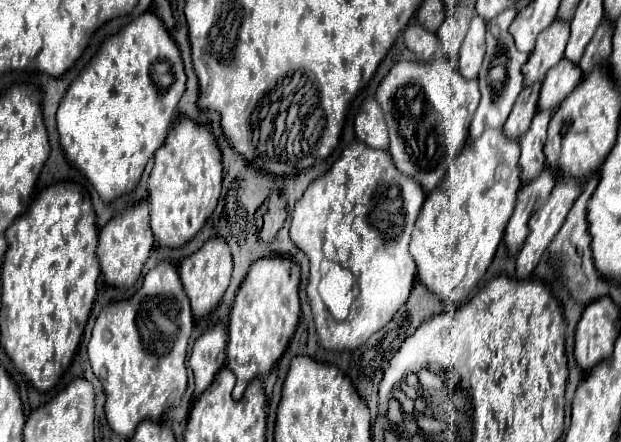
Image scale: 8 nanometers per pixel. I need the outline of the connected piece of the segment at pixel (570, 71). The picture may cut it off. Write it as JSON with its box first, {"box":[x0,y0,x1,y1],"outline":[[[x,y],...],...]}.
{"box":[538,59,582,111],"outline":[[[562,59],[558,65],[554,65],[548,71],[548,77],[542,83],[538,107],[554,111],[560,105],[560,101],[576,87],[580,79],[582,79],[582,69],[570,63],[568,59]]]}

